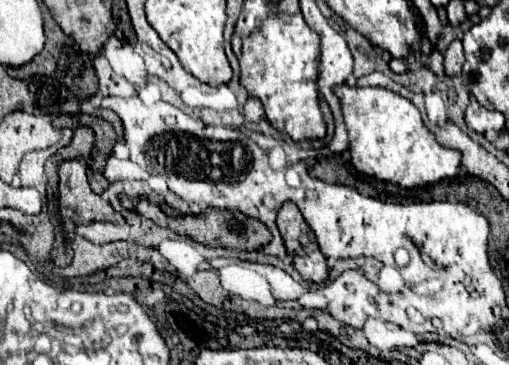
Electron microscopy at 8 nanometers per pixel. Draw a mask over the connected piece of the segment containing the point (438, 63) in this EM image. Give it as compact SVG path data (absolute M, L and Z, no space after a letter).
M434 47L432 53L428 56L429 67L437 75L445 75L443 55Z

